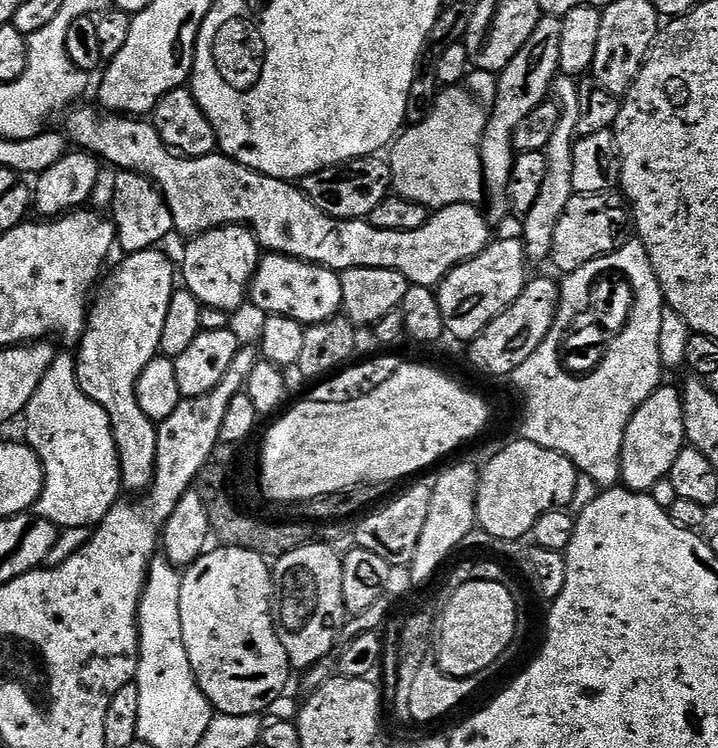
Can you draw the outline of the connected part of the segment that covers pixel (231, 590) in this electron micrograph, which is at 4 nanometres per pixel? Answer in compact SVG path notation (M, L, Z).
M216 546L211 549L210 554L201 556L195 564L191 565L186 572L187 578L183 579L182 606L180 609L182 610L183 638L186 642L187 653L190 654L190 664L200 688L206 694L206 698L212 704L213 709L226 716L260 716L264 714L264 711L287 690L288 679L294 675L294 669L288 663L288 655L280 641L277 625L274 623L274 572L272 576L268 564L269 561L265 557L254 554L250 550Z

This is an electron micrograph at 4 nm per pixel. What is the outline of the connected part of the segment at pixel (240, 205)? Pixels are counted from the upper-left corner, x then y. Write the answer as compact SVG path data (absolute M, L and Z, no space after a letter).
M99 107L80 108L69 111L66 135L77 149L83 150L101 161L113 164L113 169L121 172L137 172L147 176L164 196L172 215L172 227L184 238L201 236L215 228L227 228L229 224L242 224L251 228L261 249L277 256L289 256L304 260L308 264L321 264L333 272L344 272L347 268L385 268L401 272L409 285L421 284L435 289L448 275L467 260L473 260L487 250L493 239L487 215L475 204L455 204L433 211L422 230L395 232L378 230L367 219L336 220L328 216L295 183L278 178L270 178L261 172L250 170L236 160L223 154L211 156L189 156L181 158L162 142L158 130L147 119L123 114L109 114Z

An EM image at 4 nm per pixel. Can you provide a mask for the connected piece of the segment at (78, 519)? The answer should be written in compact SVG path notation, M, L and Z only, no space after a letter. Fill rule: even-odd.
M61 351L54 358L52 365L46 370L38 390L34 390L34 398L25 406L22 416L28 419L27 443L36 451L46 473L46 487L43 496L37 502L34 512L57 529L75 530L91 529L99 526L106 514L121 499L122 485L120 479L119 452L116 449L114 434L111 430L107 412L88 397L80 388L76 377L77 357Z

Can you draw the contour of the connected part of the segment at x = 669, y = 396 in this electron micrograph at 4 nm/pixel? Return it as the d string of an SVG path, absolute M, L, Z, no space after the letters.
M679 387L657 388L630 418L622 442L620 455L620 478L623 487L632 492L651 493L658 482L668 479L674 461L686 447L686 426L684 425L684 398Z

